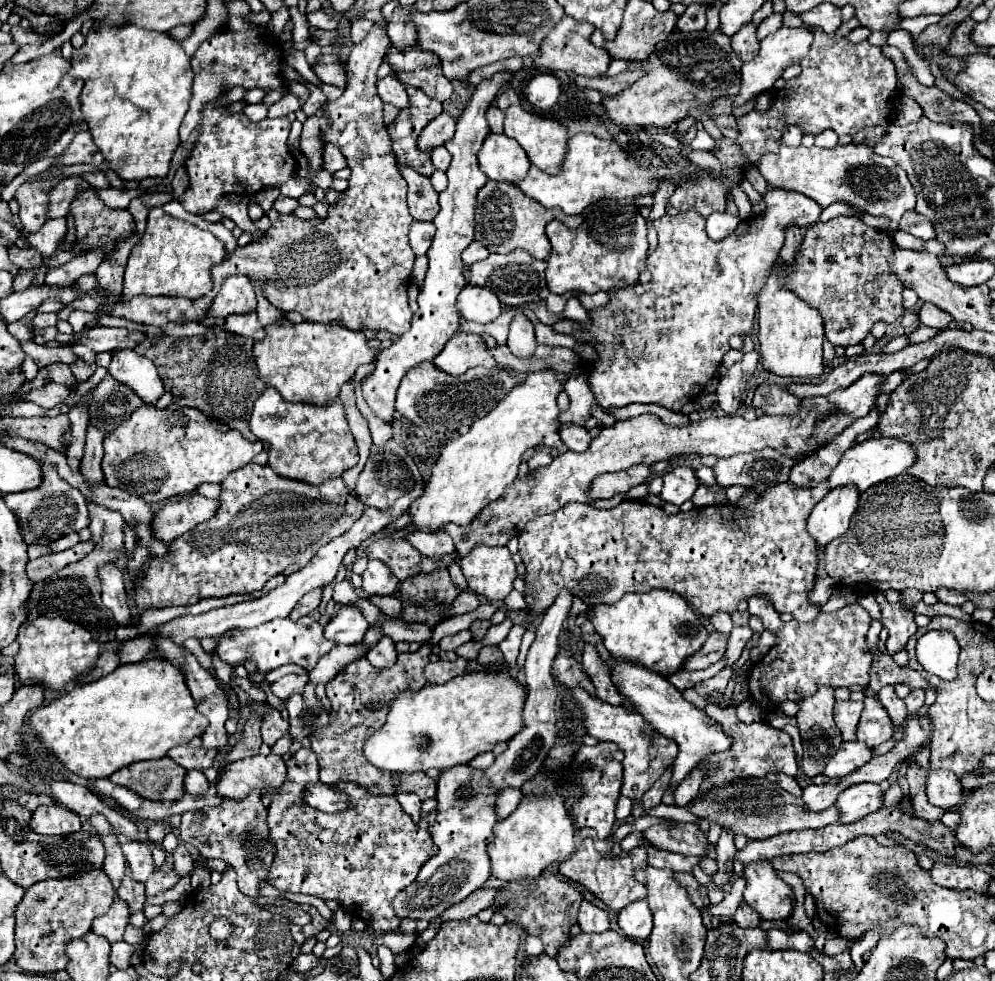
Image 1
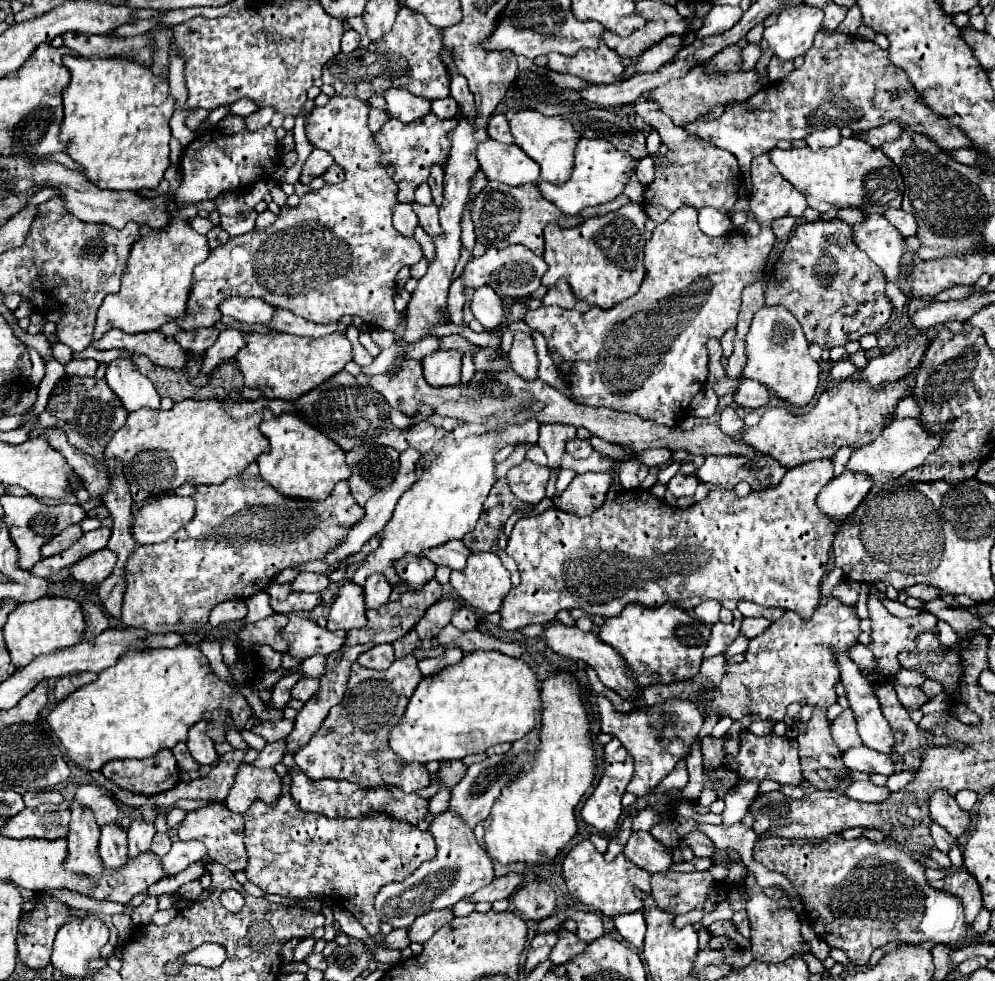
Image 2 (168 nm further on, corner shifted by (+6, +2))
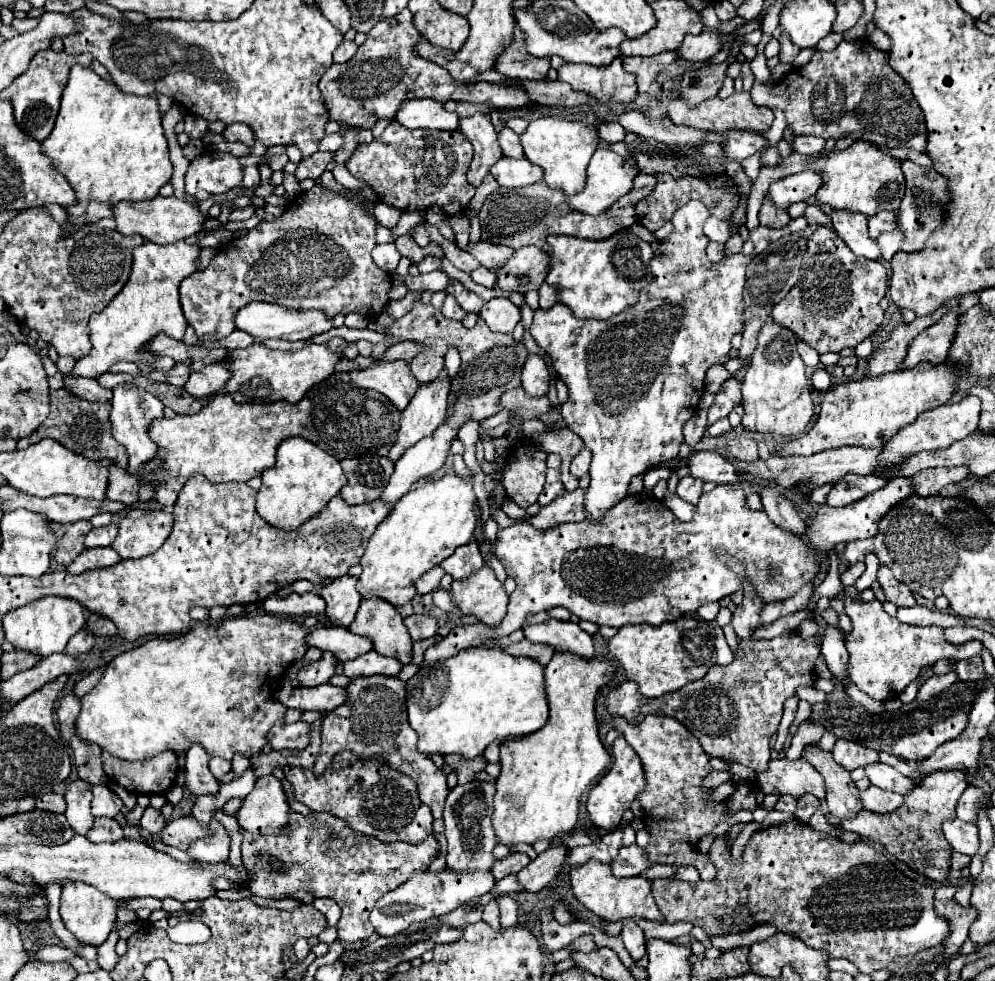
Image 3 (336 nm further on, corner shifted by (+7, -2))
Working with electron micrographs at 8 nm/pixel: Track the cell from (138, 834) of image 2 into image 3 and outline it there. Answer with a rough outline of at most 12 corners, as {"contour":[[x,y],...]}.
{"contour":[[146,807],[138,827],[146,833],[160,833],[166,821],[160,811]]}

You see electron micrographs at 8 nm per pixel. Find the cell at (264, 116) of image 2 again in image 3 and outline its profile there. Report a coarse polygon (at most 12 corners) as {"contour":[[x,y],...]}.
{"contour":[[232,123],[222,133],[228,141],[254,145],[250,125]]}

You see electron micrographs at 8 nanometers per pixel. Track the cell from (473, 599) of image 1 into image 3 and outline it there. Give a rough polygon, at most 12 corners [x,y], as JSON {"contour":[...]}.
{"contour":[[432,615],[404,619],[414,641],[434,637],[440,621]]}

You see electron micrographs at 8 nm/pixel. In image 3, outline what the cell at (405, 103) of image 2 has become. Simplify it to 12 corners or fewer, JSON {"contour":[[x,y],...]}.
{"contour":[[430,99],[404,101],[406,129],[458,129],[458,115]]}

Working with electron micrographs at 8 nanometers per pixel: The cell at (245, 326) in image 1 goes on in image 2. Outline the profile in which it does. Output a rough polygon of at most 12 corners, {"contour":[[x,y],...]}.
{"contour":[[229,327],[203,355],[201,373],[211,375],[243,347],[243,333]]}

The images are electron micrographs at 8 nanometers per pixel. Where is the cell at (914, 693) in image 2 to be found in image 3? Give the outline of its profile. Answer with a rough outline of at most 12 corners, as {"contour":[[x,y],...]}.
{"contour":[[954,671],[930,677],[920,687],[916,701],[928,701],[948,689],[958,677]]}

